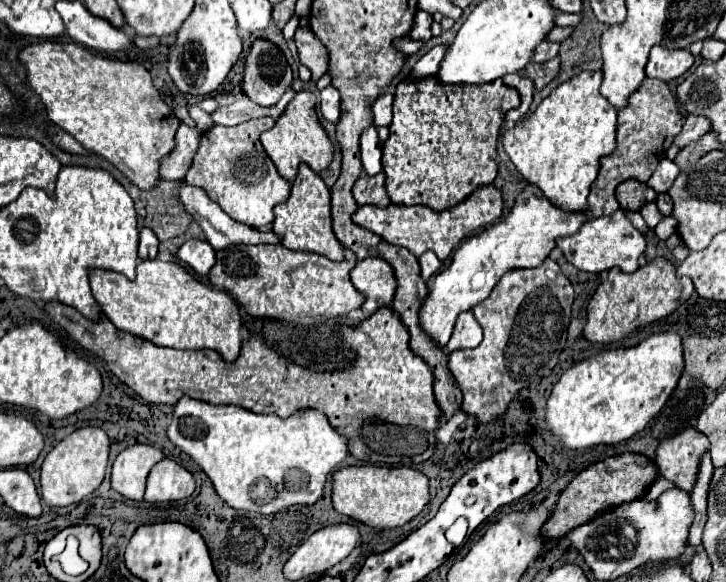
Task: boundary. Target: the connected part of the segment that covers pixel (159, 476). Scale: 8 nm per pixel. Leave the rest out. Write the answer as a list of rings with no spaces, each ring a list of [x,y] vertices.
[[[164,458],[148,474],[144,500],[150,504],[174,502],[192,496],[192,492],[194,492],[194,476],[174,460]]]

